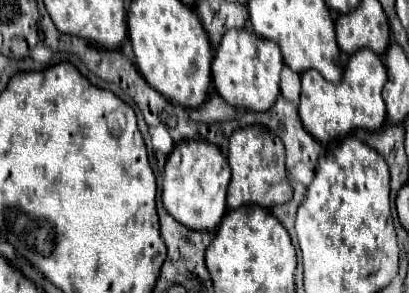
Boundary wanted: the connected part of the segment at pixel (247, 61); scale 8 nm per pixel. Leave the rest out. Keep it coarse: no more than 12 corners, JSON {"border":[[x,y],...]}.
{"border":[[231,29],[213,85],[233,107],[267,111],[285,63],[275,41]]}

